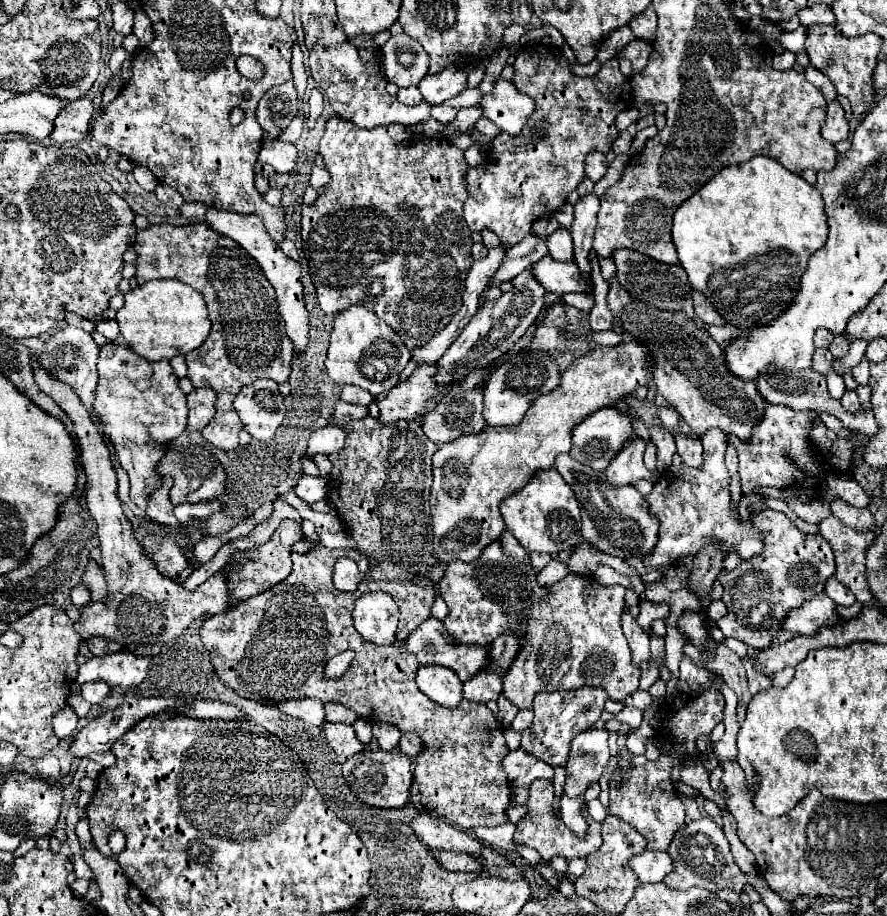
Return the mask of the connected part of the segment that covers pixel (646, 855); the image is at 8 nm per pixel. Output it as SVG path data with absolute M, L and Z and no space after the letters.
M642 851L630 859L630 869L638 875L640 883L660 883L672 871L672 859L662 851Z

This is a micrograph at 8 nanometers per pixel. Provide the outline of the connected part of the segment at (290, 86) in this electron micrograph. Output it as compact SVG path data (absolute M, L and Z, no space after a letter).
M288 79L284 85L266 91L256 109L258 123L264 129L262 141L266 143L276 139L282 133L282 129L290 125L296 113L298 113L298 91L294 79Z

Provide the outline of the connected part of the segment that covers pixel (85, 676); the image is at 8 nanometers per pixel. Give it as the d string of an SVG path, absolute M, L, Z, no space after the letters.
M118 651L106 657L92 657L80 665L78 683L106 681L108 685L136 687L140 685L150 669L150 657L136 657L126 651Z

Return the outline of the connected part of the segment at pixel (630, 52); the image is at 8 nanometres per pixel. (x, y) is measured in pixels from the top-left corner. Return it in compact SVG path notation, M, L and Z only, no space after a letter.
M634 39L634 41L630 41L624 49L618 51L618 57L632 61L634 71L642 71L642 69L646 67L646 63L648 63L648 55L650 55L650 51L652 51L652 43L654 43L654 41Z

